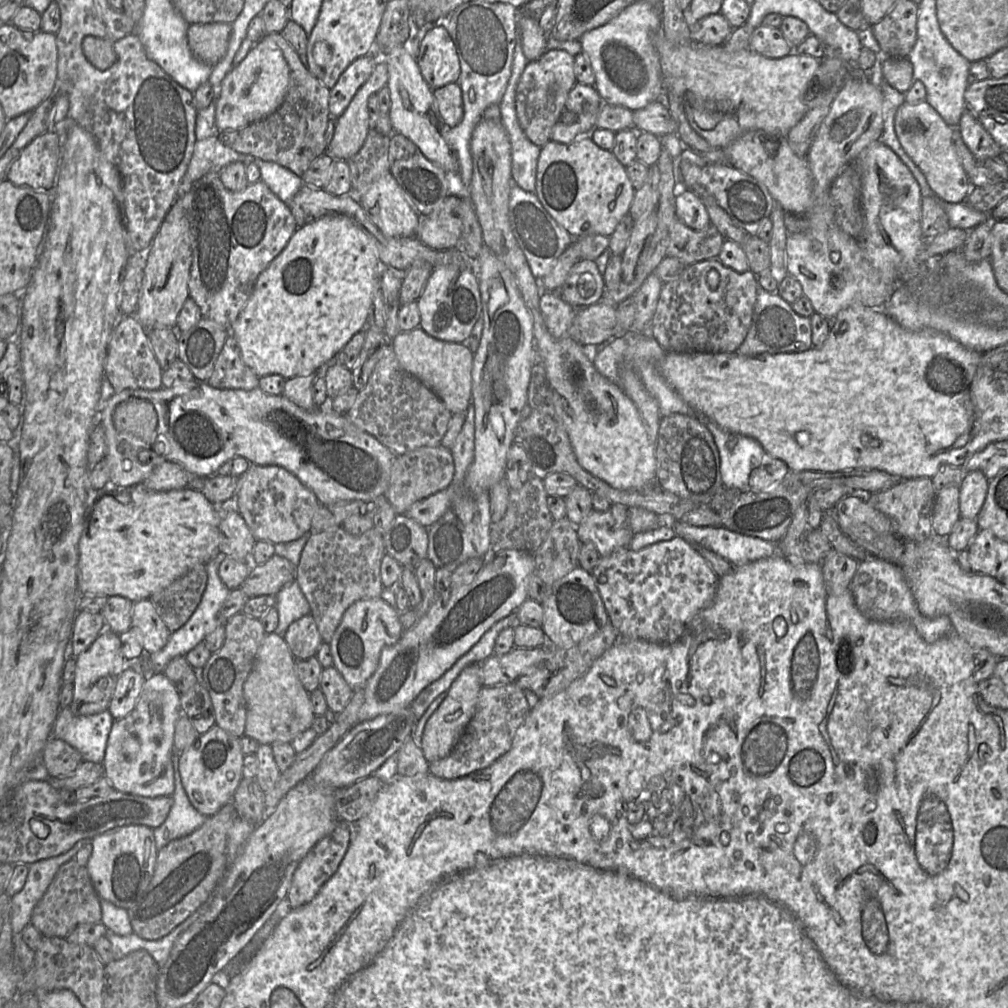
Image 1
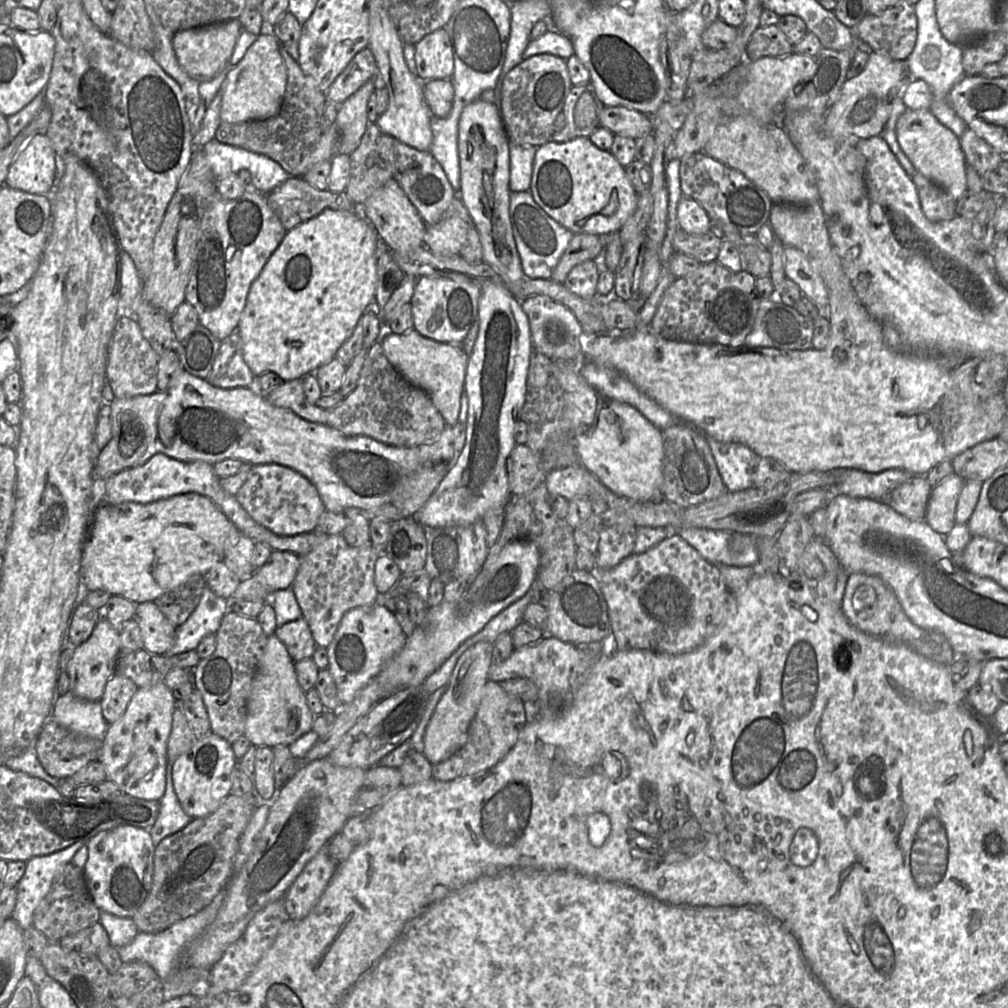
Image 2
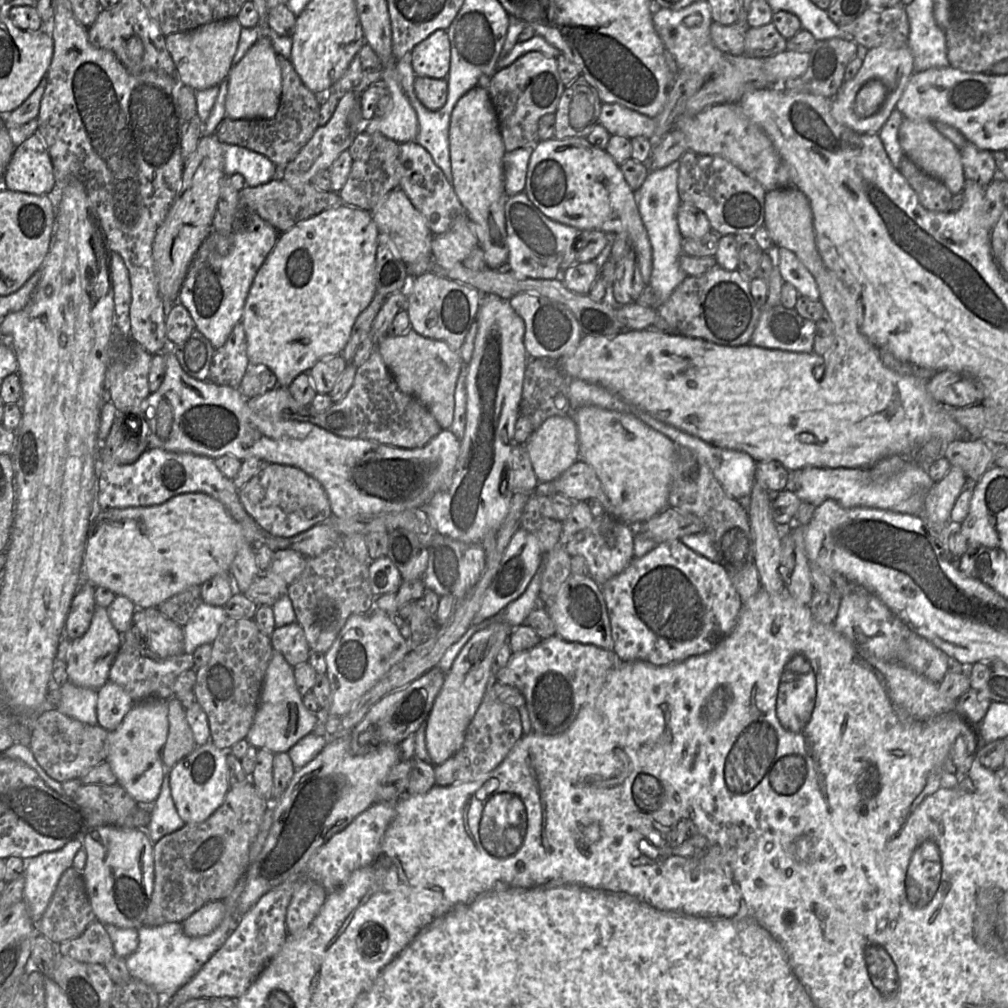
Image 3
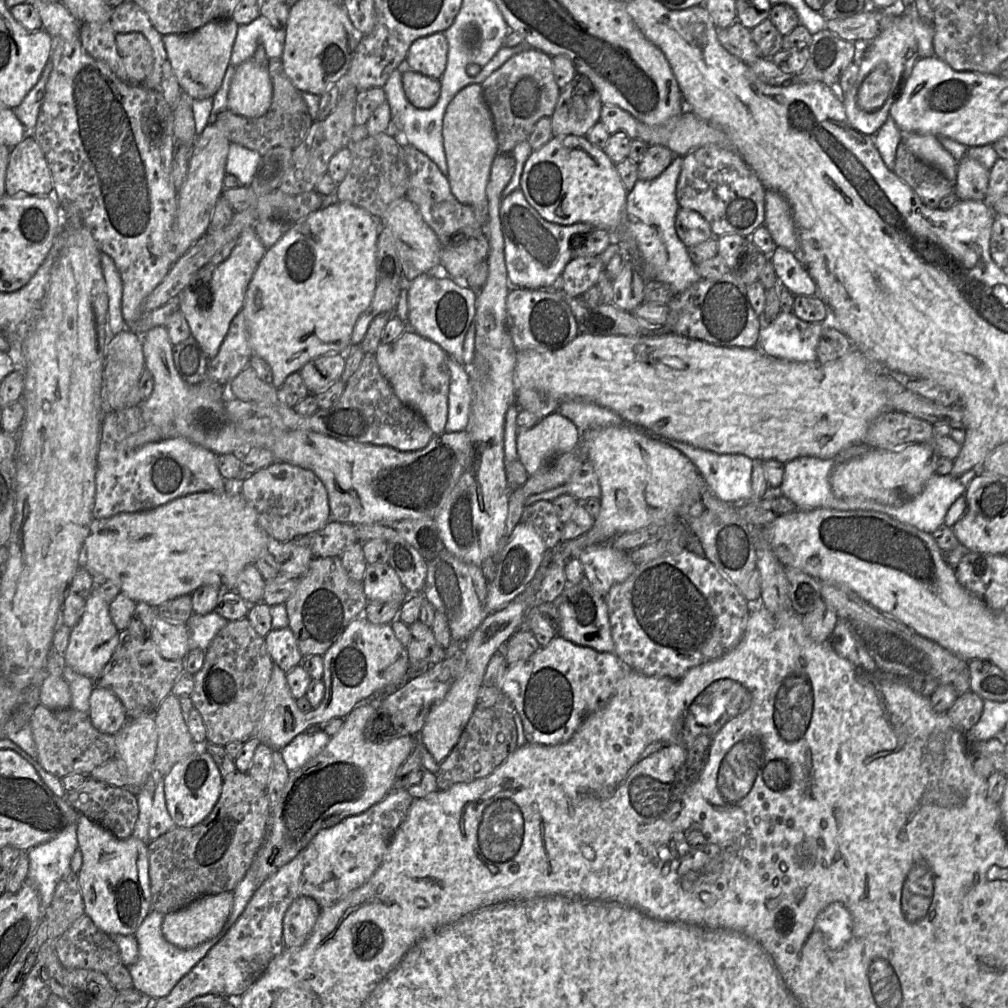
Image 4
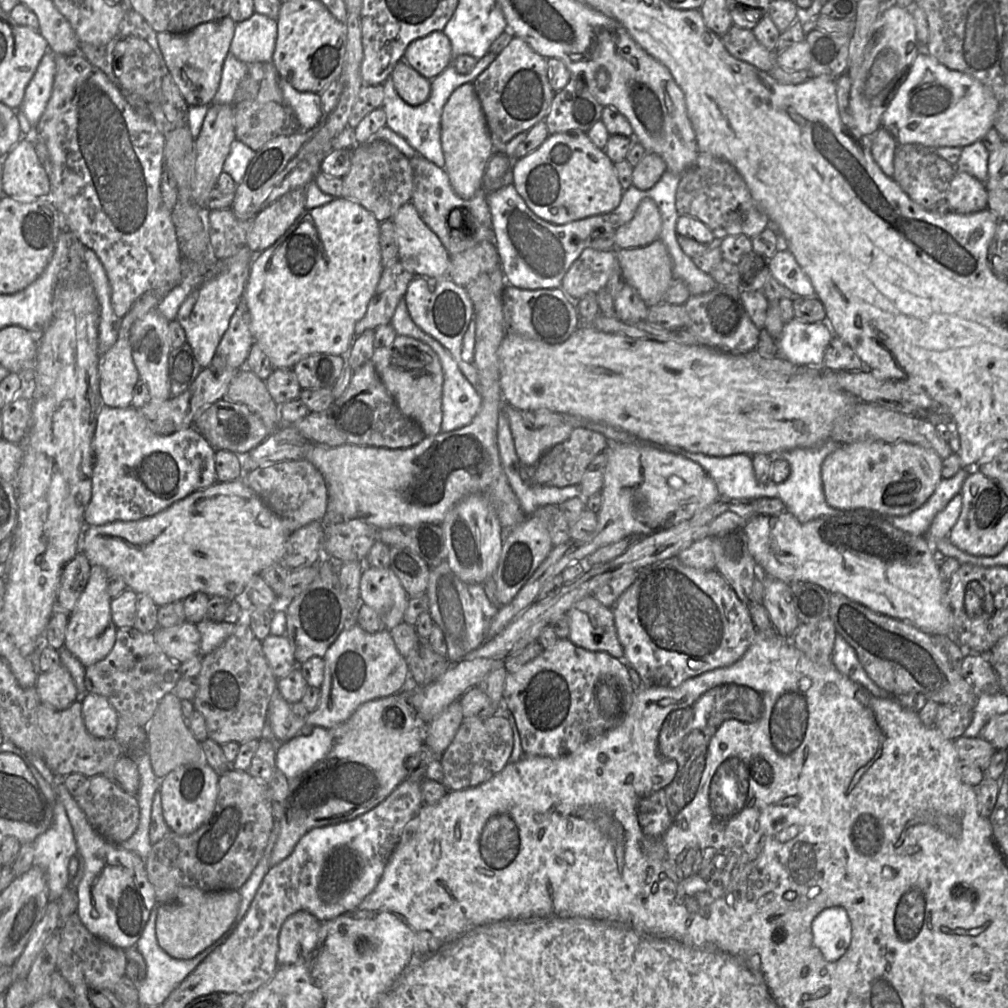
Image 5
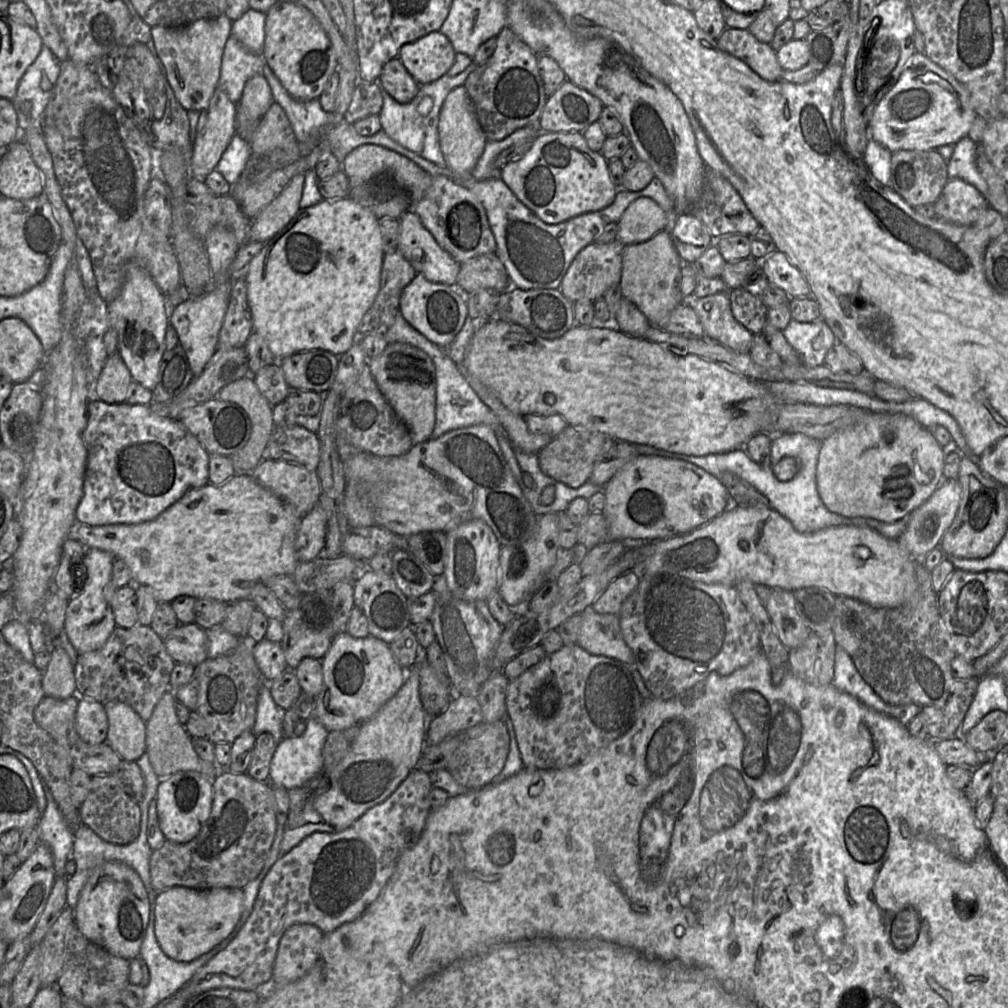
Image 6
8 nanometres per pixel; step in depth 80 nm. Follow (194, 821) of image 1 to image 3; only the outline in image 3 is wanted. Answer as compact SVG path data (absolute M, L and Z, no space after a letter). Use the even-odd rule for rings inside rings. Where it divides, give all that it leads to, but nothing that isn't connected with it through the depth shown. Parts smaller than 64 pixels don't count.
M164 766L164 776L160 792L151 805L151 818L146 833L153 843L159 841L163 836L182 828L185 823L177 813L171 796L169 785L169 772L171 768Z

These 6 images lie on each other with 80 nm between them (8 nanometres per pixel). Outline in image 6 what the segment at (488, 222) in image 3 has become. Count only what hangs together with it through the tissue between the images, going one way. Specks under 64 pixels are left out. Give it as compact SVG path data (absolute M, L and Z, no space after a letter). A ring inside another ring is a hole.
M464 85L451 90L444 100L439 116L438 133L446 167L453 173L453 178L472 178L471 172L483 154L488 139L478 122L474 106Z

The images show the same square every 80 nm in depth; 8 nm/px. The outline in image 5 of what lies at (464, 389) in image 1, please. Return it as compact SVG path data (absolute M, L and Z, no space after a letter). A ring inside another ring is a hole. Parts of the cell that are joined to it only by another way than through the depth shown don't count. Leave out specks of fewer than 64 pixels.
M397 335L388 347L375 349L370 361L400 411L415 421L426 437L442 433L443 370L434 350L422 341Z

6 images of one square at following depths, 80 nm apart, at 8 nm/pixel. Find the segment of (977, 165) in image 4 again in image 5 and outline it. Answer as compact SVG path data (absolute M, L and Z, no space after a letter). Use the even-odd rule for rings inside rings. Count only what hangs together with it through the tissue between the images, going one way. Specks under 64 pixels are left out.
M955 172L945 197L949 211L971 214L988 206L987 189L984 182L965 172Z

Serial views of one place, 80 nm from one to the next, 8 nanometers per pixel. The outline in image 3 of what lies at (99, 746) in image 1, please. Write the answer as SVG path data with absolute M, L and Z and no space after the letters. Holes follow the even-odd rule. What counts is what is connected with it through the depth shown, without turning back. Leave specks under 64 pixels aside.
M67 681L58 690L56 708L80 722L97 725L97 690L83 688Z

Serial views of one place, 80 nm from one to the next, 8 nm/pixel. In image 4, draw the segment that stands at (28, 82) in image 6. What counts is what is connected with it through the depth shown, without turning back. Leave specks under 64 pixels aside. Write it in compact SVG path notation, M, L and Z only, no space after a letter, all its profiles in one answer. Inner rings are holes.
M52 61L46 64L38 82L30 90L22 103L14 110L17 118L27 130L33 130L36 127L41 106L44 102L46 85L52 72Z

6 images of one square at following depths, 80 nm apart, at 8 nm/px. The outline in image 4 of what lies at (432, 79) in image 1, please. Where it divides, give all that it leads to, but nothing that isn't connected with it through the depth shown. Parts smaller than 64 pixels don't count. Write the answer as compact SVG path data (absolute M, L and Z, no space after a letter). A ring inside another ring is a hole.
M443 32L416 39L404 60L408 68L434 79L440 79L448 59L448 41Z

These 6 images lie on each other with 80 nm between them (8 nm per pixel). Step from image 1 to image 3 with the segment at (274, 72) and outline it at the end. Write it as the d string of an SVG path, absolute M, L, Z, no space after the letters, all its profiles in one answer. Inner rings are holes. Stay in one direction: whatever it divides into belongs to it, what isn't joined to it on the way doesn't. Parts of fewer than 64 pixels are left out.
M268 37L258 38L240 61L231 67L227 81L225 116L231 119L269 119L275 116L282 91L282 76L277 54Z

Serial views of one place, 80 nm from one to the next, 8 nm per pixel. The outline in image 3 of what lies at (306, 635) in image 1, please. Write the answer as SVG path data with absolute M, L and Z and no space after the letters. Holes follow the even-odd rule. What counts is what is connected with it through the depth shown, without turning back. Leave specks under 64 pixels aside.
M297 622L276 627L270 635L270 642L272 649L280 652L292 667L308 661L311 650Z

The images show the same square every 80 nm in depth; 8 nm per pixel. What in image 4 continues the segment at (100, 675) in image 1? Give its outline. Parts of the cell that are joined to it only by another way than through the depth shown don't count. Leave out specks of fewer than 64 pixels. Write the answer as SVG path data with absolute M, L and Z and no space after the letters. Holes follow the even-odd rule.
M97 585L88 596L84 612L78 623L70 629L69 642L64 653L66 666L75 672L97 679L106 663L110 660L119 641L116 629L109 613L109 604L102 597Z

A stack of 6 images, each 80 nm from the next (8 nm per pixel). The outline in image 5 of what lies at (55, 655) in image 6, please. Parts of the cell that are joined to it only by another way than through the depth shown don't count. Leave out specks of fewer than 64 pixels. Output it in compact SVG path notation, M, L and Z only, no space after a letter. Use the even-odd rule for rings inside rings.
M61 663L38 674L36 689L41 703L54 710L65 709L78 700L75 683Z

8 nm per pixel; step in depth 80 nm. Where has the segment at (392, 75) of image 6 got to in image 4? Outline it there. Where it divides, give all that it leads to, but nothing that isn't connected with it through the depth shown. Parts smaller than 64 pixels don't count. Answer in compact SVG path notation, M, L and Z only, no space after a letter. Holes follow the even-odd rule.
M410 68L403 70L402 85L406 98L417 108L431 108L439 99L440 81Z

